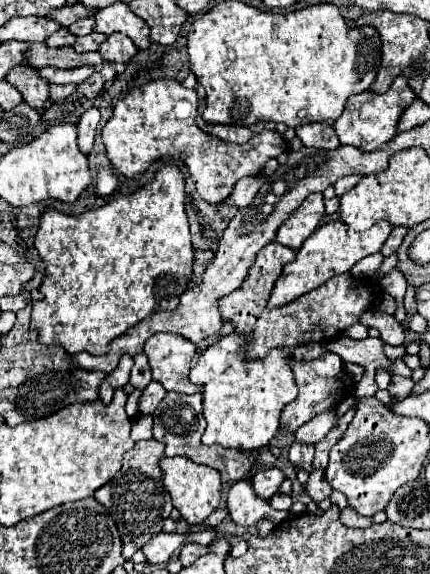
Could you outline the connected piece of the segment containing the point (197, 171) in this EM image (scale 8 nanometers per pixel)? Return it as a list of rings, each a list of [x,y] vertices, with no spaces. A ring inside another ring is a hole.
[[[157,79],[143,85],[141,89],[135,89],[133,93],[117,101],[113,115],[101,133],[111,165],[121,175],[135,177],[145,173],[157,159],[181,159],[187,165],[201,199],[217,205],[231,195],[235,181],[249,175],[261,175],[267,159],[279,157],[287,149],[283,137],[277,131],[261,131],[245,145],[235,145],[219,139],[217,147],[213,135],[197,127],[195,117],[197,93],[183,87],[175,79]]]

